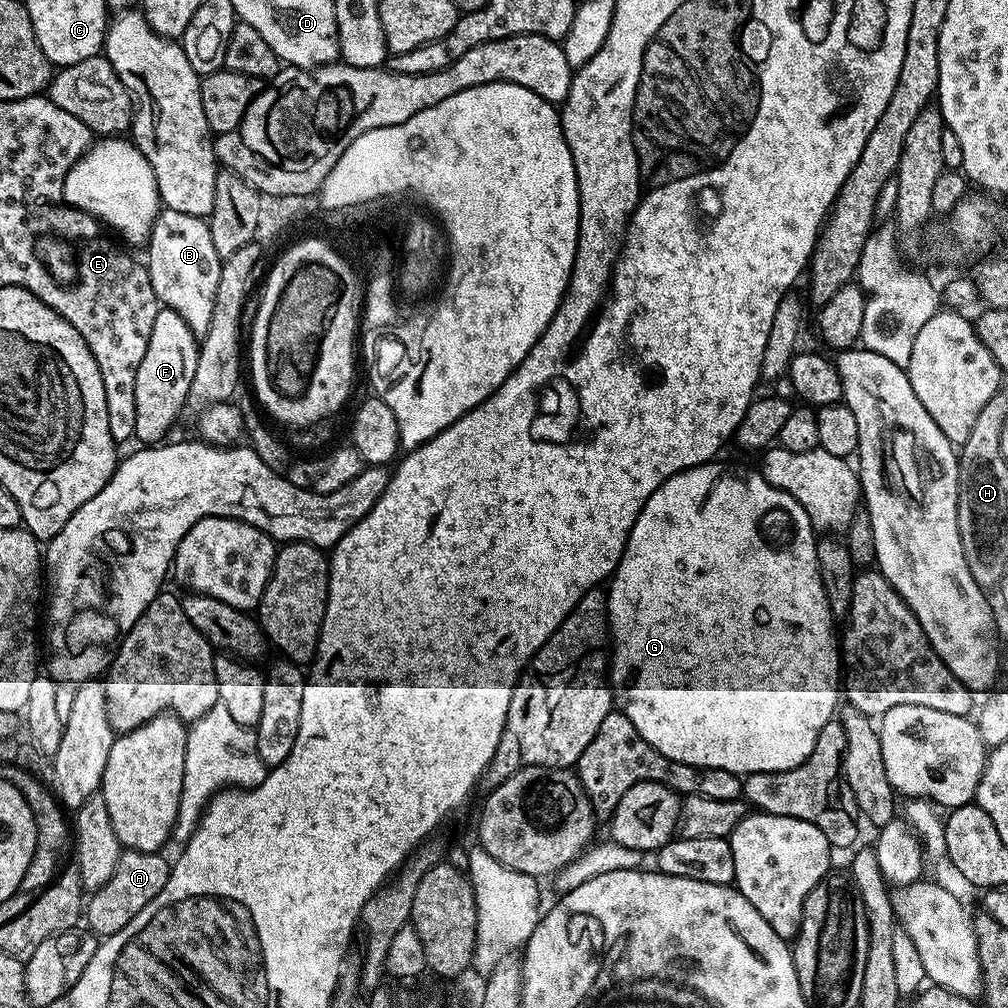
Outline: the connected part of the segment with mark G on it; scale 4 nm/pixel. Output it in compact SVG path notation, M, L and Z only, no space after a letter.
M716 463L683 468L662 482L662 486L650 494L634 522L634 530L630 530L626 550L606 588L612 699L615 707L634 722L634 730L638 730L640 737L650 742L658 754L674 762L695 768L730 770L737 774L790 770L801 764L810 750L814 750L814 742L818 742L822 726L837 715L842 700L842 648L838 643L837 625L826 602L826 590L822 590L822 578L818 574L818 536L804 507L790 493L770 486L757 469L755 472L752 468L739 468L736 464Z

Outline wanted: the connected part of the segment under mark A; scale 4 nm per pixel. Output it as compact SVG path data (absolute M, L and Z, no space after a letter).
M121 851L118 866L114 866L114 874L110 874L110 882L98 891L91 893L86 900L86 924L97 937L107 938L118 934L142 906L154 902L158 894L162 894L162 886L166 886L166 878L170 871L169 861L163 860L160 852Z

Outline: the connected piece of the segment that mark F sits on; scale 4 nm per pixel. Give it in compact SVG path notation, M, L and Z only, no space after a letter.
M161 307L160 313L154 318L154 330L150 330L150 342L146 346L146 355L142 358L142 366L138 366L138 378L134 378L135 439L144 446L155 446L165 439L164 436L176 424L180 411L185 411L190 394L190 382L196 377L198 362L198 338L186 326L182 314Z

